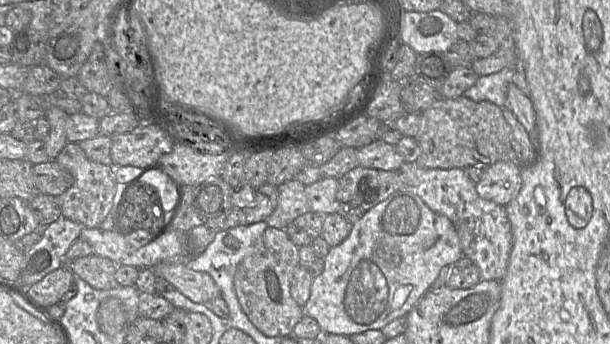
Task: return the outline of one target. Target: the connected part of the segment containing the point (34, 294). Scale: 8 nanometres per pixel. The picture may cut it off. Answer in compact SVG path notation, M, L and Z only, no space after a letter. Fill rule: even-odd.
M61 266L29 286L26 294L33 304L46 311L70 289L73 277L73 273L66 266Z

